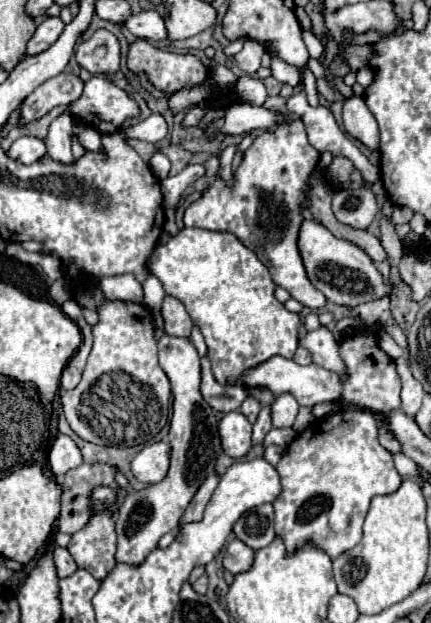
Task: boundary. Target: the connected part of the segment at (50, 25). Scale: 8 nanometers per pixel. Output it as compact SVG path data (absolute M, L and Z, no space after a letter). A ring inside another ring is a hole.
M45 18L45 20L37 26L37 30L35 30L35 34L31 36L31 40L27 42L27 52L25 52L25 56L37 56L37 54L45 52L47 48L51 48L51 46L57 42L57 38L61 36L61 32L63 32L63 22L61 22L61 18Z

